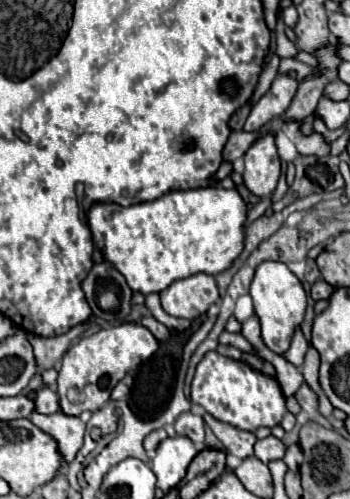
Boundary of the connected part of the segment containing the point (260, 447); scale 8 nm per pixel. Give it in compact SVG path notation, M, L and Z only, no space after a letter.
M273 435L265 437L265 439L259 439L255 443L255 457L261 459L263 463L271 463L275 459L283 459L285 457L285 445L275 439Z

